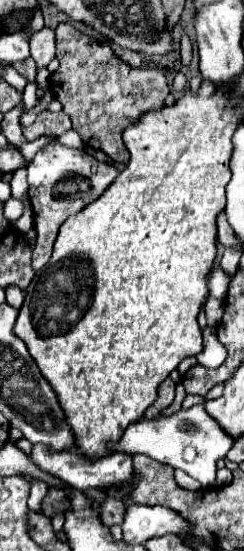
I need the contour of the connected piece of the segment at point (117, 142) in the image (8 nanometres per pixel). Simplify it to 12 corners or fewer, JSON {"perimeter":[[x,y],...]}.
{"perimeter":[[59,24],[51,94],[83,144],[127,164],[123,128],[169,94],[107,42]]}

